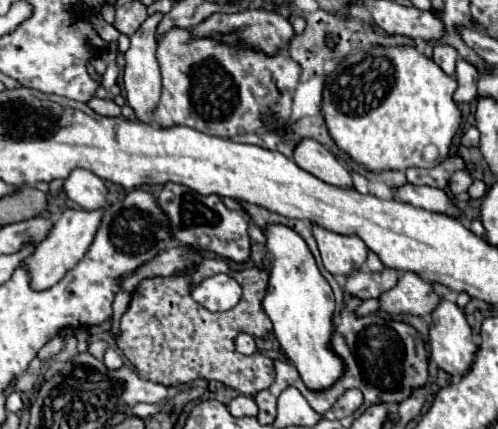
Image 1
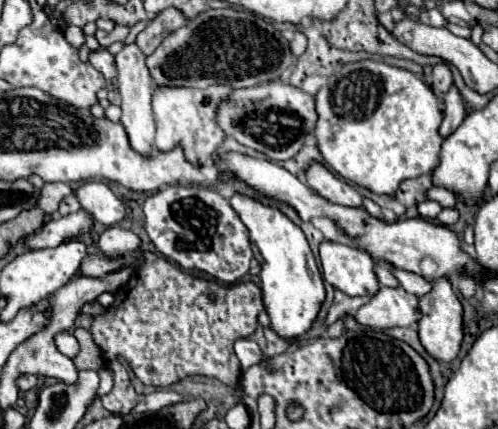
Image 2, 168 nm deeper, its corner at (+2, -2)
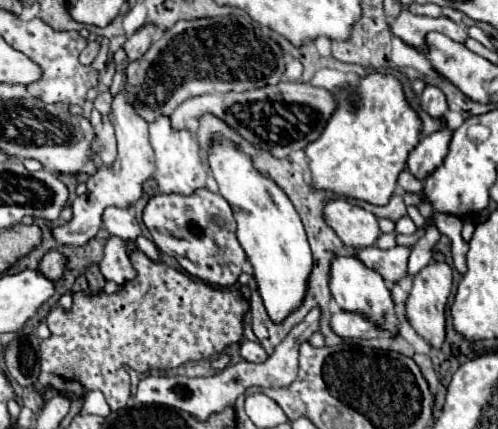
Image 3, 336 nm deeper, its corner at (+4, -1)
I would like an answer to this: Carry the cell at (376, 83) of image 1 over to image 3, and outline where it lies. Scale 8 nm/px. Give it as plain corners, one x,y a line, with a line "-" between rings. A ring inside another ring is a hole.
369,73
357,85
345,85
333,93
337,109
319,139
307,145
311,179
317,187
335,195
387,205
399,173
407,167
409,153
421,137
421,117
409,105
403,83
389,73

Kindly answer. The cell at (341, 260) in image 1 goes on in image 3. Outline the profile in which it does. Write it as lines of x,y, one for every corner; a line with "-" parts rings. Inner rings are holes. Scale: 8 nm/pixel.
355,255
335,257
329,265
329,289
341,309
357,311
357,313
369,317
377,327
383,327
385,331
393,333
393,329
397,325
397,315
395,315
395,305
391,301
391,293
383,281
383,277
377,271
365,267
361,259
357,259

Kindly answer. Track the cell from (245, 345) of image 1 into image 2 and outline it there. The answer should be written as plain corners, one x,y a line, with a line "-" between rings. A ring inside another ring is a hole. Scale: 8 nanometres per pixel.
241,338
235,342
235,354
241,362
241,372
245,372
247,368
259,364
263,360
263,352
259,348
259,344
251,338

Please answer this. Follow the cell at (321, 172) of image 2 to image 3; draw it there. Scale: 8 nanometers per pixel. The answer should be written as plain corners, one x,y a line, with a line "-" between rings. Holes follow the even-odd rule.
333,197
325,201
323,217
345,247
373,247
381,235
377,217
345,197

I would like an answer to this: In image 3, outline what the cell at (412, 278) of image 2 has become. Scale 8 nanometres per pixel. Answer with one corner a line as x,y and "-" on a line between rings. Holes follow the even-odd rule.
367,247
355,253
369,269
377,271
389,283
403,283
403,275
407,275
407,247
393,247
393,249
377,249

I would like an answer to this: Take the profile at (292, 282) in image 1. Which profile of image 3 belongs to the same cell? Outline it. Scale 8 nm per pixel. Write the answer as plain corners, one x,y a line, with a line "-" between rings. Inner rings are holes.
227,139
215,141
207,155
211,173
219,183
219,193
229,201
235,221
237,239
253,265
259,295
273,323
283,323
307,295
307,279
311,275
313,259
303,223
291,205
289,197
271,181
259,175
251,159
241,153

